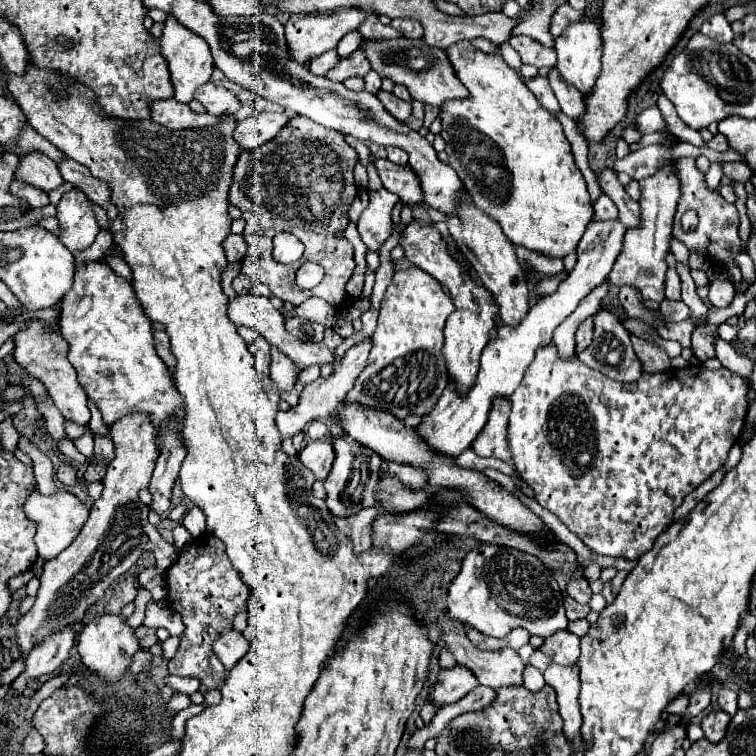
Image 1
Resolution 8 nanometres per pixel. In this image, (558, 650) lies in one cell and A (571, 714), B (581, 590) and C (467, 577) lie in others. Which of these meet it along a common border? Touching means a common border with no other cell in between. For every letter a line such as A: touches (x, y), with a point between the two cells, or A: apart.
A: touches (564, 665)
B: apart
C: touches (555, 632)

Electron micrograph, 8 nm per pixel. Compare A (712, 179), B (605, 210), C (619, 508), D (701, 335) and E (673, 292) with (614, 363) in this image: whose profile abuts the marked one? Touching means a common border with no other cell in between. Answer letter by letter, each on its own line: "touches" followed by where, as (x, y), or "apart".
A: apart
B: apart
C: touches (606, 375)
D: apart
E: apart

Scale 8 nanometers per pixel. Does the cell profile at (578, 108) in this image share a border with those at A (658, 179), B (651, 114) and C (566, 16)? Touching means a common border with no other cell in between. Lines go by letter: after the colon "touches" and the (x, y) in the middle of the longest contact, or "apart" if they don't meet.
A: apart
B: apart
C: apart

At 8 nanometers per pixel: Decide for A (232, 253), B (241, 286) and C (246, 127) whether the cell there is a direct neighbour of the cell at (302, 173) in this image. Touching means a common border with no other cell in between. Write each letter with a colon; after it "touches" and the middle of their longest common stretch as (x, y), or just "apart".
A: touches (246, 247)
B: touches (248, 276)
C: touches (270, 139)

